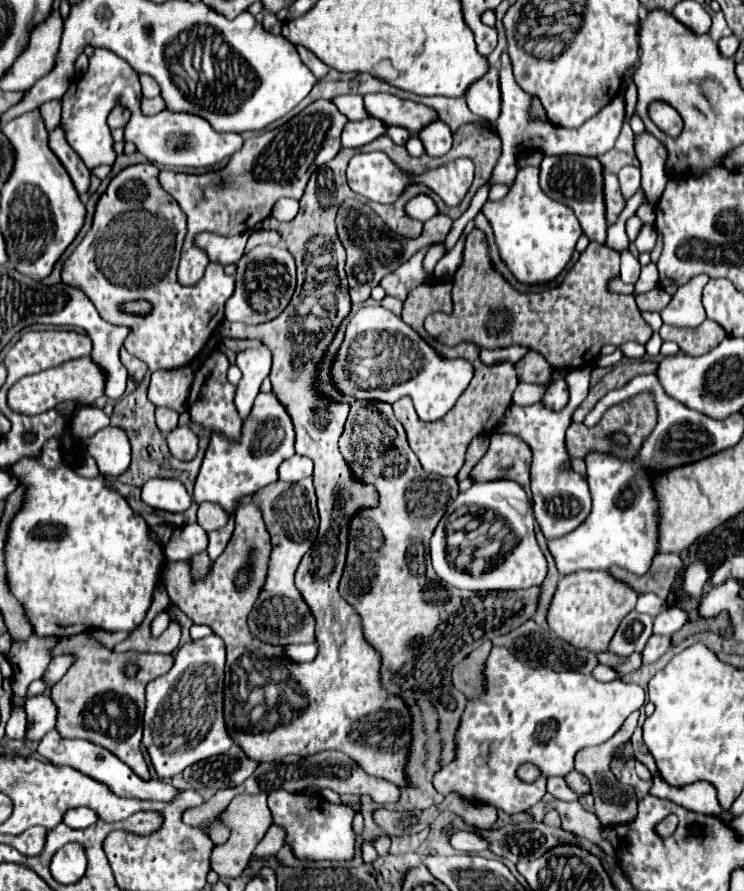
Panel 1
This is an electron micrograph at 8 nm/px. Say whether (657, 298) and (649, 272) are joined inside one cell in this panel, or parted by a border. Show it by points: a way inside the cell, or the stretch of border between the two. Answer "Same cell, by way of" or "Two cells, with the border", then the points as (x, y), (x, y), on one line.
Two cells, with the border (635, 297), (636, 295), (640, 295), (640, 293), (647, 293), (648, 291), (652, 291), (652, 289), (661, 286)

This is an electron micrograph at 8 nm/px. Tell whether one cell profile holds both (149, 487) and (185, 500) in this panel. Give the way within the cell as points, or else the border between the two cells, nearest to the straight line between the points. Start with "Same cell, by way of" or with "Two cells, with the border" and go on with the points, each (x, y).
Same cell, by way of (170, 490)

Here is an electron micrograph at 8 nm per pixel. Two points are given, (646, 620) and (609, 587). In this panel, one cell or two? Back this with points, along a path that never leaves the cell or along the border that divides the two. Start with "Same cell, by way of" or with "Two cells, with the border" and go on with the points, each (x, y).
Two cells, with the border (608, 650), (609, 644), (624, 617), (630, 611), (635, 610)

